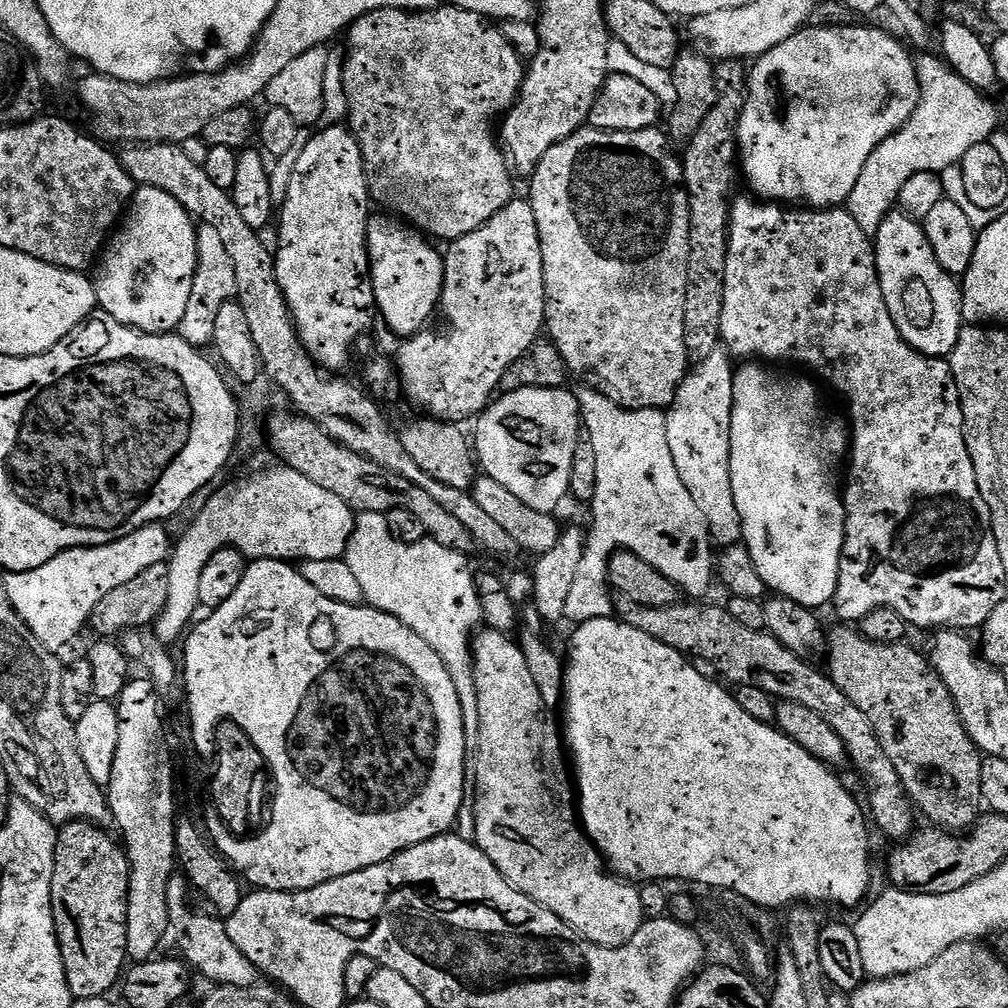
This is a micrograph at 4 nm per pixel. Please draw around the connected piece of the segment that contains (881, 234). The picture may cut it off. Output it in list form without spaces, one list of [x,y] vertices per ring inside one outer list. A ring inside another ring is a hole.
[[[893,210],[888,213],[880,229],[874,233],[874,247],[882,294],[894,318],[894,326],[898,326],[904,341],[924,356],[951,357],[962,327],[960,314],[962,288],[949,272],[938,266],[938,258],[934,258],[934,250],[926,238],[923,223],[908,217],[901,210]]]

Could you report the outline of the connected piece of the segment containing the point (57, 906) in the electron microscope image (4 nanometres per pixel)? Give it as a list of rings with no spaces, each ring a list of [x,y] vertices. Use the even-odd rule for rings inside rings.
[[[75,820],[56,834],[52,909],[66,982],[76,1000],[107,997],[128,960],[126,946],[128,855],[121,841],[99,824]]]

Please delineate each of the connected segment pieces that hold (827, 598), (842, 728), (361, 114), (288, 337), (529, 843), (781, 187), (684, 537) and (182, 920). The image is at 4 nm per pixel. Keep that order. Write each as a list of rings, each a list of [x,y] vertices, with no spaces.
[[[744,362],[734,372],[734,402],[730,418],[730,458],[728,459],[728,486],[730,489],[730,504],[734,514],[742,526],[742,543],[750,550],[750,558],[754,558],[754,566],[762,578],[765,589],[771,590],[777,596],[785,596],[802,606],[820,610],[823,604],[831,605],[836,598],[838,586],[838,570],[844,545],[844,497],[841,485],[836,484],[836,463],[840,455],[850,448],[850,436],[840,424],[827,424],[820,420],[820,400],[812,396],[812,384],[804,376],[787,376],[784,372],[775,372],[775,367],[764,362]]]
[[[616,596],[614,602],[616,602],[614,616],[621,624],[634,626],[634,630],[642,630],[642,634],[650,634],[650,638],[658,638],[658,642],[666,642],[666,646],[678,650],[683,656],[689,657],[693,661],[705,660],[713,668],[711,671],[717,677],[725,676],[725,678],[720,678],[727,681],[729,685],[758,686],[758,690],[766,690],[766,694],[770,694],[777,701],[798,702],[802,706],[806,706],[806,710],[814,710],[814,714],[818,714],[818,718],[822,718],[822,722],[826,722],[826,726],[830,726],[830,730],[834,730],[834,734],[838,734],[838,738],[842,738],[845,757],[850,764],[852,760],[853,766],[860,771],[860,776],[864,779],[865,786],[868,787],[866,808],[870,813],[870,820],[875,831],[877,828],[882,835],[889,836],[892,842],[903,842],[913,835],[912,823],[918,820],[918,816],[914,811],[912,801],[908,799],[904,791],[904,783],[898,770],[894,770],[894,762],[890,762],[890,758],[886,758],[886,750],[882,750],[882,742],[874,734],[874,726],[870,726],[866,714],[862,714],[862,710],[858,710],[858,706],[854,706],[854,702],[850,702],[850,698],[846,698],[846,694],[842,694],[842,690],[838,690],[838,686],[834,686],[832,677],[828,675],[827,671],[820,669],[819,672],[812,665],[815,663],[786,650],[786,646],[782,646],[782,642],[778,642],[778,638],[774,638],[766,630],[759,632],[742,626],[735,618],[730,618],[728,609],[724,606],[715,608],[712,604],[704,604],[708,602],[681,602],[670,606],[638,606],[638,602],[630,602],[630,598],[625,596]]]
[[[455,6],[431,8],[429,12],[404,12],[400,8],[374,10],[355,20],[351,28],[347,29],[347,36],[344,82],[349,110],[346,124],[352,129],[352,137],[356,139],[362,152],[369,197],[384,207],[381,209],[403,218],[411,227],[437,241],[451,242],[478,230],[478,226],[486,226],[486,222],[490,222],[490,218],[494,218],[494,214],[498,214],[498,210],[505,208],[517,195],[516,188],[512,185],[514,172],[494,131],[494,125],[515,104],[516,97],[520,94],[520,88],[524,85],[525,61],[516,53],[514,46],[506,42],[503,31],[493,21]]]
[[[133,144],[119,153],[126,174],[141,188],[157,188],[166,190],[170,198],[178,198],[180,205],[192,216],[193,221],[218,230],[226,245],[226,254],[230,254],[230,262],[234,262],[234,282],[236,296],[246,313],[246,322],[250,326],[250,334],[254,338],[254,346],[260,355],[260,367],[269,376],[273,385],[288,395],[299,415],[313,420],[318,427],[334,442],[346,446],[346,450],[354,450],[354,454],[362,454],[370,462],[382,466],[382,470],[390,470],[390,474],[398,474],[406,478],[406,482],[414,482],[420,486],[453,516],[470,530],[475,547],[485,548],[488,552],[505,552],[508,556],[521,555],[521,548],[482,506],[474,499],[471,491],[454,490],[454,486],[445,486],[430,474],[426,474],[406,454],[406,446],[402,446],[399,435],[388,425],[379,403],[359,383],[351,384],[344,378],[329,378],[300,344],[300,335],[296,332],[296,323],[288,309],[286,298],[282,294],[282,286],[278,286],[276,273],[276,257],[273,249],[264,245],[264,240],[257,229],[246,226],[242,213],[232,201],[232,193],[222,190],[206,174],[203,164],[193,162],[179,144]]]
[[[485,627],[473,635],[472,665],[474,666],[474,686],[478,692],[478,738],[474,744],[475,747],[480,747],[477,752],[476,749],[474,752],[476,797],[471,801],[474,806],[474,830],[476,831],[474,843],[476,847],[482,850],[482,854],[486,854],[486,858],[490,858],[490,862],[494,862],[494,866],[502,874],[502,878],[506,878],[506,882],[510,882],[510,886],[514,886],[514,890],[526,894],[526,898],[538,902],[538,906],[546,906],[546,910],[550,910],[550,914],[558,914],[558,918],[562,918],[562,922],[566,922],[566,926],[573,928],[586,942],[594,942],[598,946],[607,948],[626,946],[630,942],[630,938],[634,938],[634,934],[638,934],[638,930],[646,919],[644,900],[640,897],[640,892],[636,889],[639,887],[635,883],[610,871],[604,857],[596,849],[596,845],[588,839],[588,833],[584,831],[578,819],[578,808],[574,803],[574,784],[570,779],[569,765],[566,763],[566,744],[562,739],[561,729],[558,727],[557,721],[556,724],[552,721],[553,713],[546,706],[546,702],[542,702],[542,694],[538,691],[534,678],[530,675],[519,643],[507,632],[496,632],[492,628]]]
[[[803,27],[795,32],[786,42],[774,46],[764,56],[759,57],[751,65],[748,77],[748,97],[746,106],[742,110],[740,128],[736,132],[738,141],[738,164],[742,169],[742,176],[748,179],[748,184],[753,188],[759,199],[765,202],[783,202],[788,206],[807,206],[812,210],[822,208],[835,208],[843,205],[854,190],[854,182],[862,174],[862,166],[866,166],[866,158],[874,154],[874,150],[886,138],[890,138],[914,114],[920,101],[920,87],[916,78],[916,63],[913,53],[908,53],[894,37],[880,28],[810,28]]]
[[[580,386],[575,389],[574,395],[577,402],[580,403],[580,418],[582,421],[583,431],[586,433],[586,439],[594,446],[594,459],[598,462],[598,486],[594,490],[594,498],[590,501],[592,508],[592,529],[587,529],[586,543],[584,545],[584,553],[582,554],[582,562],[578,562],[578,570],[574,574],[574,583],[570,590],[570,595],[566,597],[566,614],[564,620],[576,622],[581,619],[582,614],[587,608],[592,608],[596,604],[596,592],[600,592],[606,588],[608,584],[608,560],[613,552],[623,550],[625,552],[633,552],[638,554],[638,558],[642,558],[646,562],[650,562],[650,566],[654,566],[654,570],[658,570],[662,574],[666,574],[666,578],[670,578],[670,582],[674,582],[681,593],[688,598],[704,598],[711,586],[712,580],[714,584],[714,552],[712,556],[712,548],[714,549],[714,541],[710,535],[710,520],[700,509],[697,497],[690,490],[686,490],[686,486],[682,482],[682,478],[678,478],[678,466],[674,466],[674,454],[670,454],[670,438],[666,438],[666,422],[667,415],[659,408],[647,408],[646,410],[634,410],[633,408],[623,408],[614,402],[610,402],[610,398],[606,398],[602,394],[598,394],[592,388]]]
[[[175,874],[169,880],[166,902],[169,903],[168,927],[171,935],[176,935],[176,944],[180,947],[179,955],[193,973],[205,976],[216,986],[238,986],[239,988],[255,988],[261,979],[260,971],[234,946],[228,933],[227,923],[216,916],[207,916],[204,912],[195,912],[188,901],[190,885],[183,875]]]

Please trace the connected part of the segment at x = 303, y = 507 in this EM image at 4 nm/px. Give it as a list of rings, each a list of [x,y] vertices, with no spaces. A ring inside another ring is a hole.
[[[275,467],[256,472],[245,480],[233,479],[214,494],[202,514],[187,525],[184,537],[177,544],[175,541],[167,561],[170,595],[166,598],[166,610],[162,610],[154,625],[155,639],[161,644],[172,646],[197,619],[196,608],[201,607],[198,582],[202,570],[206,570],[206,562],[210,562],[218,550],[236,548],[249,561],[326,562],[343,557],[357,513],[346,506],[342,498],[330,494],[330,490],[322,490],[322,486],[310,482],[310,478],[298,474],[298,470]]]

